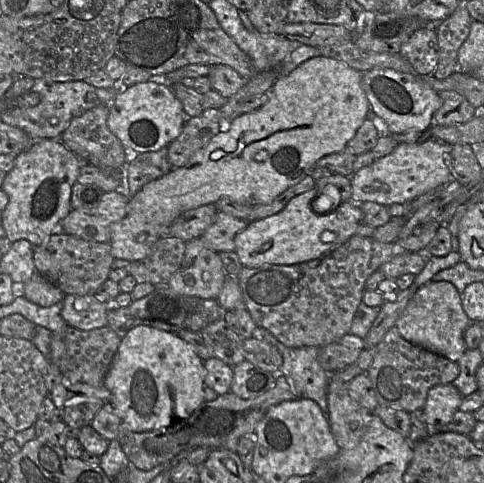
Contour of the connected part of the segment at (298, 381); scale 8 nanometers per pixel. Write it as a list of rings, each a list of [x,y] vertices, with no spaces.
[[[278,342],[283,357],[281,373],[296,389],[296,397],[315,401],[328,419],[328,385],[330,374],[318,362],[321,347],[286,347]]]

